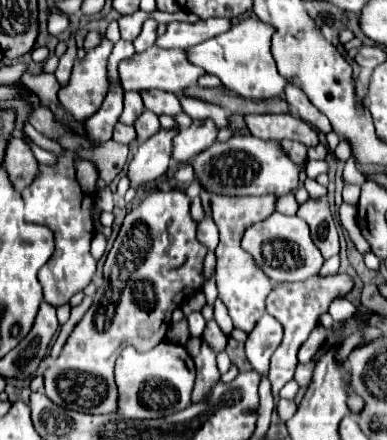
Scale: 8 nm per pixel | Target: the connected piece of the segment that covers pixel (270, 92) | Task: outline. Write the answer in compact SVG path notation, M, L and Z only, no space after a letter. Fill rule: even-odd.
M247 18L239 24L233 24L225 34L219 34L203 44L197 44L187 50L189 60L201 68L207 70L207 74L215 74L223 86L231 92L237 92L239 96L261 100L261 98L279 98L285 94L285 84L291 80L285 80L273 62L271 56L271 38L275 28L269 24Z

